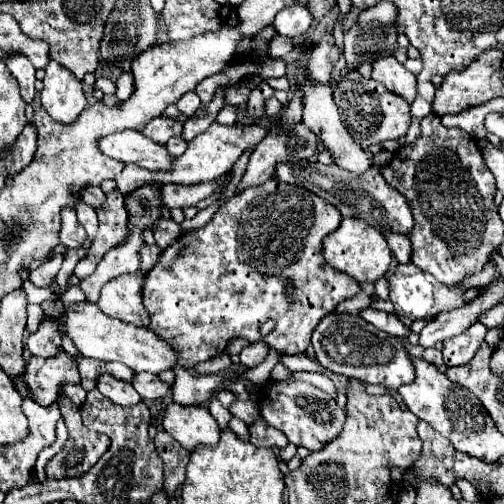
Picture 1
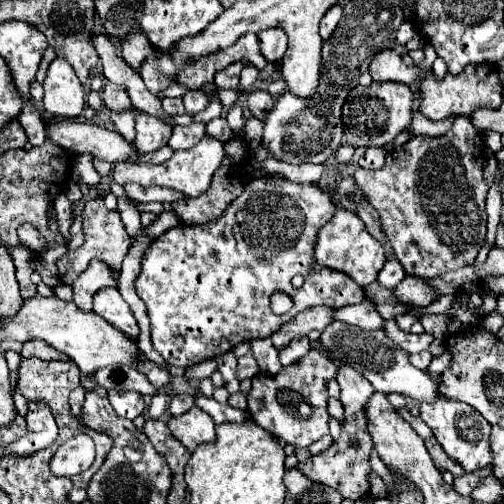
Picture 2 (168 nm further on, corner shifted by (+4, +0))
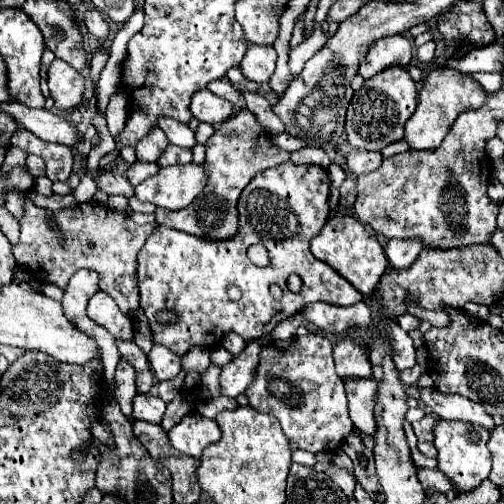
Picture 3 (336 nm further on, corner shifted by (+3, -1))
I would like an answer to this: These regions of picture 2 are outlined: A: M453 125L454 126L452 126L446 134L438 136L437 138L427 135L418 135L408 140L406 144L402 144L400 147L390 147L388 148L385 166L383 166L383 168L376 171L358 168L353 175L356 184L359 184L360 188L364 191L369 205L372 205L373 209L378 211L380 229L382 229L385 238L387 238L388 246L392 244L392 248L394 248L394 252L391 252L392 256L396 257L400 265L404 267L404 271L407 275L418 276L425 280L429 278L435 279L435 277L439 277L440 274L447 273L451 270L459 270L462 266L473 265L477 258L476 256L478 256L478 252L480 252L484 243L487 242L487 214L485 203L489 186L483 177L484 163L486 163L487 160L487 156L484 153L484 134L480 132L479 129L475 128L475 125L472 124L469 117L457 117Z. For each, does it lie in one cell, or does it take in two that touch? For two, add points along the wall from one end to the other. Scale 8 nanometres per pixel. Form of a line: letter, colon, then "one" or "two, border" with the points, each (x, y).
A: one

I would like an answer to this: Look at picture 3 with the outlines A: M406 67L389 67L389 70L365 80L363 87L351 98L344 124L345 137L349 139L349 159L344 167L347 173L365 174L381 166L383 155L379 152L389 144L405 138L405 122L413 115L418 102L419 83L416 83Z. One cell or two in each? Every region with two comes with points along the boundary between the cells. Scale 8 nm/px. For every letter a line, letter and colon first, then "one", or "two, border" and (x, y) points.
A: two, border (351, 149), (365, 149), (378, 151)

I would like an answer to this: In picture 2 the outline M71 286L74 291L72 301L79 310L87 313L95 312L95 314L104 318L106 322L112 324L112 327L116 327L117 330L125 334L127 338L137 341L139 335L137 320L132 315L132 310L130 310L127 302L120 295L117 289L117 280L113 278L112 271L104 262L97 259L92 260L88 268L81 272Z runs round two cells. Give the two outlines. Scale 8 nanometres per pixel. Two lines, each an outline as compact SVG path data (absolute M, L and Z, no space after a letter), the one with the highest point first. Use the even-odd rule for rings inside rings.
M94 259L71 286L74 291L72 301L79 310L88 313L93 311L93 296L98 290L117 287L117 280L113 278L112 271L104 262Z
M104 287L93 296L93 312L116 327L127 338L137 341L139 329L132 310L117 287Z

